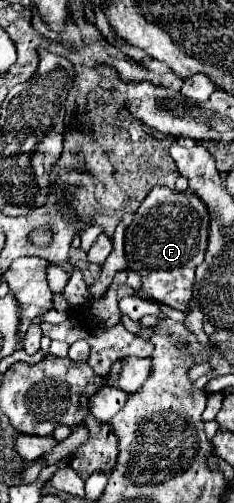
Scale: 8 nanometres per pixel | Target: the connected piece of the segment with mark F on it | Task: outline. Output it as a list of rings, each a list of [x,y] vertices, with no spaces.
[[[152,188],[140,204],[126,230],[128,268],[142,276],[140,298],[164,302],[176,310],[186,310],[192,298],[194,270],[202,264],[208,244],[208,212],[192,192],[174,192],[170,188]]]

